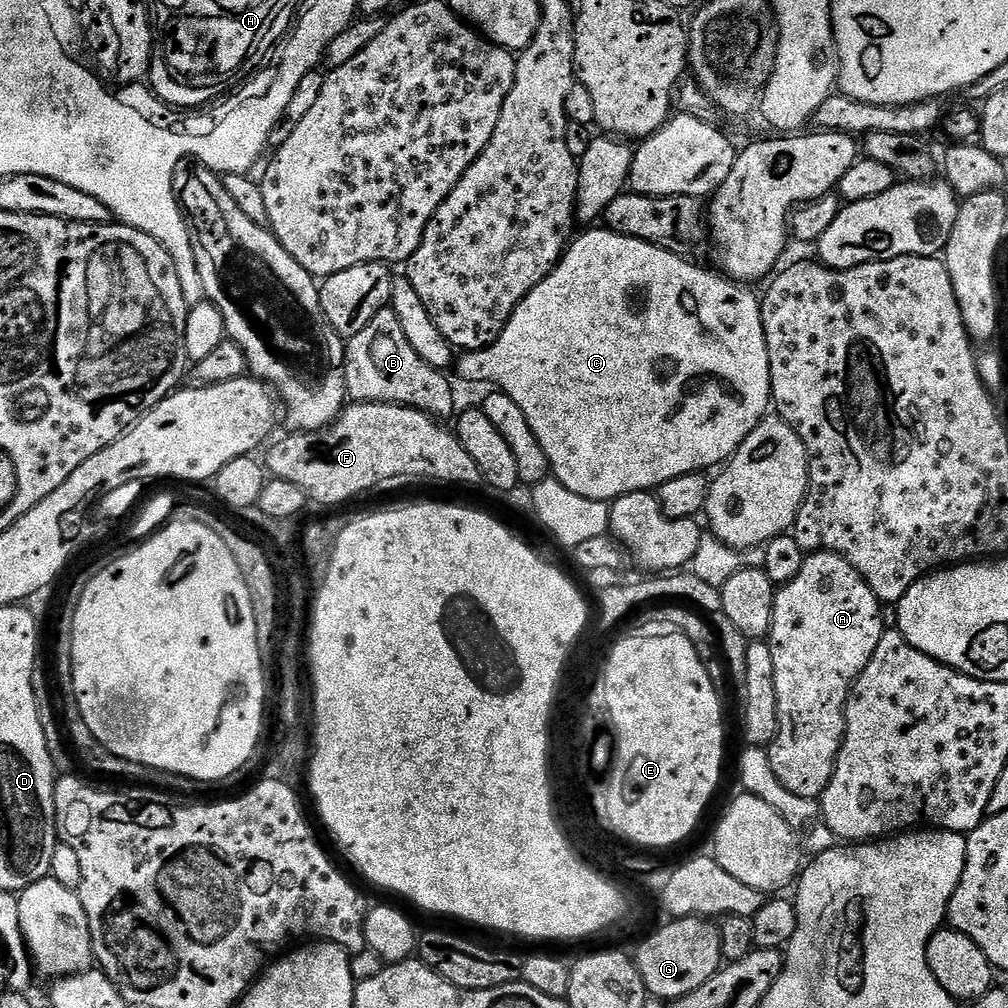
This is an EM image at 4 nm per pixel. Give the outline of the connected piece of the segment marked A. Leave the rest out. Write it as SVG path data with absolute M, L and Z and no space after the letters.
M813 552L805 555L802 570L788 584L777 587L774 598L774 618L767 643L774 657L774 690L778 694L778 730L766 751L774 778L798 794L798 798L819 800L834 774L836 759L844 737L844 707L852 685L866 670L878 642L884 637L886 625L880 600L870 586L838 554Z

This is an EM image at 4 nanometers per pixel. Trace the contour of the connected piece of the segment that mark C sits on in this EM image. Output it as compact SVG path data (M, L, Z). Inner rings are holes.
M607 226L584 230L578 236L567 245L551 274L538 286L534 286L534 290L530 290L527 298L516 307L510 322L506 322L503 334L489 348L463 353L455 361L454 372L468 384L492 383L493 389L514 398L514 402L518 402L522 409L522 414L526 414L530 430L534 430L538 442L542 442L542 450L546 450L551 475L562 482L566 490L582 494L582 498L611 502L627 492L655 490L662 482L670 482L670 478L682 478L682 474L707 473L708 468L719 469L727 465L742 442L746 442L749 434L770 412L770 354L766 350L762 326L761 297L755 296L749 285L730 280L719 271L707 272L691 259L676 256L645 240L623 236ZM636 296L644 299L644 304L637 308Z

